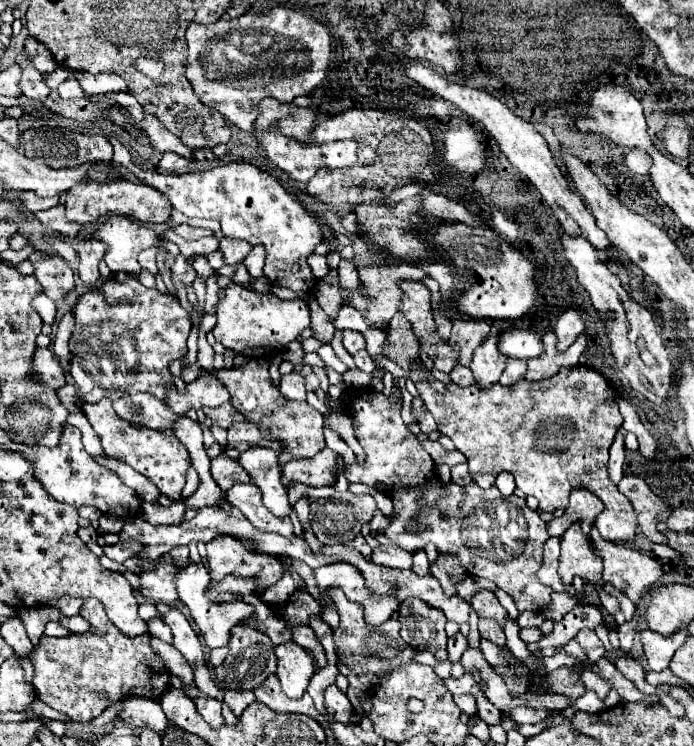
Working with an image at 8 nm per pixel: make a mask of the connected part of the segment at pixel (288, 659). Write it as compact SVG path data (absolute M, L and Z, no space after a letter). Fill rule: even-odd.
M295 642L279 644L275 648L275 654L277 654L277 678L281 682L283 692L289 698L299 700L315 674L313 656Z

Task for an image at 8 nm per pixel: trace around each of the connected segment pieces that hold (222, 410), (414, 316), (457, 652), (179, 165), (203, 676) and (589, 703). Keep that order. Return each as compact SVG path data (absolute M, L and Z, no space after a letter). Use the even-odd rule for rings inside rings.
M229 402L219 406L219 408L203 408L203 412L205 412L207 418L213 420L213 424L217 424L217 426L221 426L225 430L229 426L233 426L233 420L243 420L243 416L237 416L237 412L233 412Z
M401 282L399 284L403 292L403 306L399 306L399 312L409 322L427 322L431 320L431 292L421 282Z
M455 634L455 636L449 638L447 652L449 652L451 662L457 662L465 650L467 650L467 638L463 634Z
M165 152L163 158L161 158L161 162L159 162L159 172L177 172L179 174L181 170L185 170L187 164L189 162L185 158L175 156L173 152Z
M197 664L197 666L193 666L193 682L197 684L197 688L199 688L205 696L223 700L223 692L221 692L221 688L213 682L213 678L211 678L211 674L209 674L209 670L207 670L207 664Z
M587 691L583 696L574 701L571 705L576 711L599 713L606 710L606 705L593 691Z

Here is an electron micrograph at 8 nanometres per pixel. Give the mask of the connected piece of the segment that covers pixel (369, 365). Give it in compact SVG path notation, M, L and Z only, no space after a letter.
M359 350L353 358L355 358L355 366L357 366L359 370L363 370L363 372L367 372L367 374L371 374L371 372L375 370L375 364L373 364L371 356L367 354L367 350Z

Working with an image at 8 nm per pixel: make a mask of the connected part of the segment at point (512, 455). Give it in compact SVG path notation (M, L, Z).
M417 362L411 364L409 378L433 414L439 434L451 438L455 448L467 456L473 482L481 488L493 486L499 472L509 472L519 490L539 500L543 512L567 508L573 488L585 488L605 504L597 522L601 536L617 544L629 544L635 538L637 514L609 480L605 468L613 436L621 428L623 418L613 388L599 372L577 366L567 370L567 378L553 376L531 384L519 380L513 386L495 384L487 390L479 386L463 388L451 382L443 394L419 372Z

